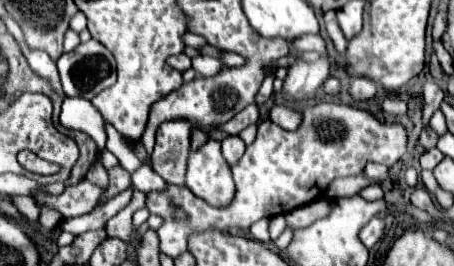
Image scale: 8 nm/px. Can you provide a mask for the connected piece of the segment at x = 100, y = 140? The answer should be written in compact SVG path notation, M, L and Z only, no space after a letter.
M65 98L63 100L63 110L61 110L61 124L65 128L75 128L75 130L81 130L81 132L89 134L95 140L99 150L105 148L105 142L107 142L105 120L91 106L89 100Z

